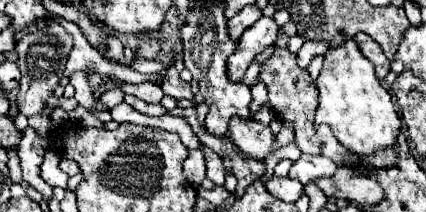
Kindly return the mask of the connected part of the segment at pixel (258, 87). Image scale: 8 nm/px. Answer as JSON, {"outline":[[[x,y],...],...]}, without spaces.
{"outline":[[[259,78],[255,82],[256,83],[250,87],[253,98],[250,103],[250,111],[252,115],[254,115],[268,100],[268,92],[265,84]]]}

